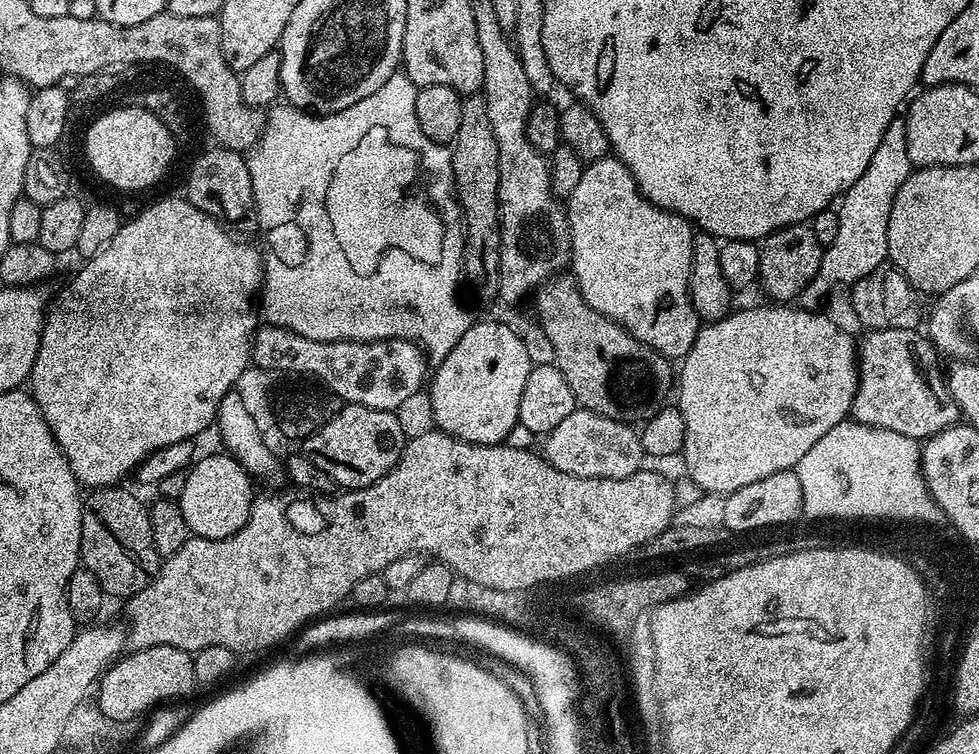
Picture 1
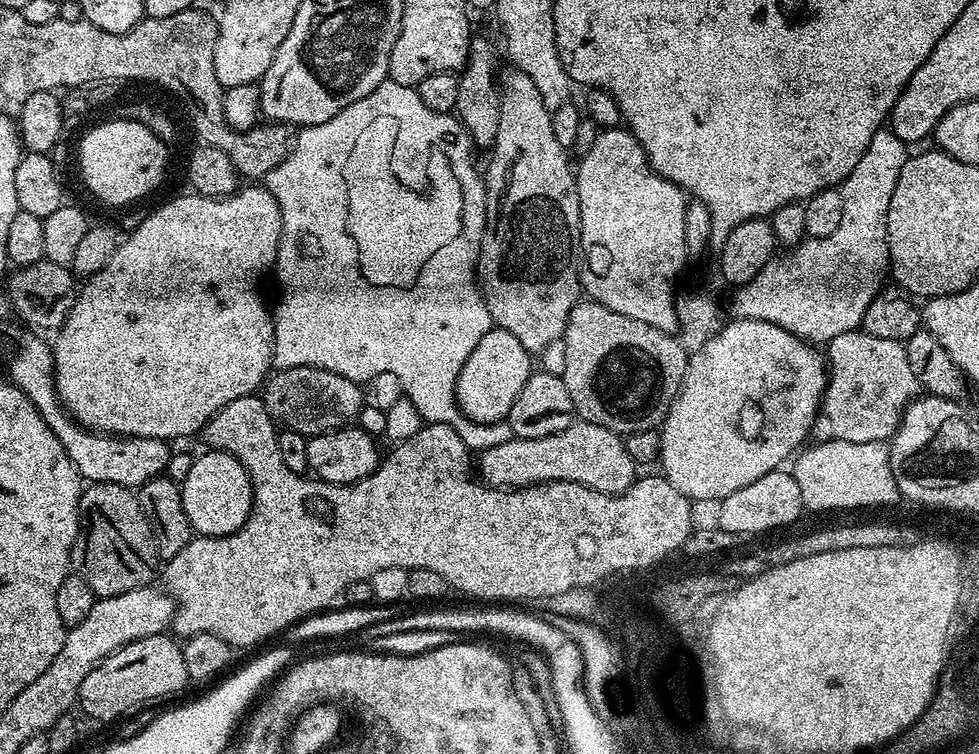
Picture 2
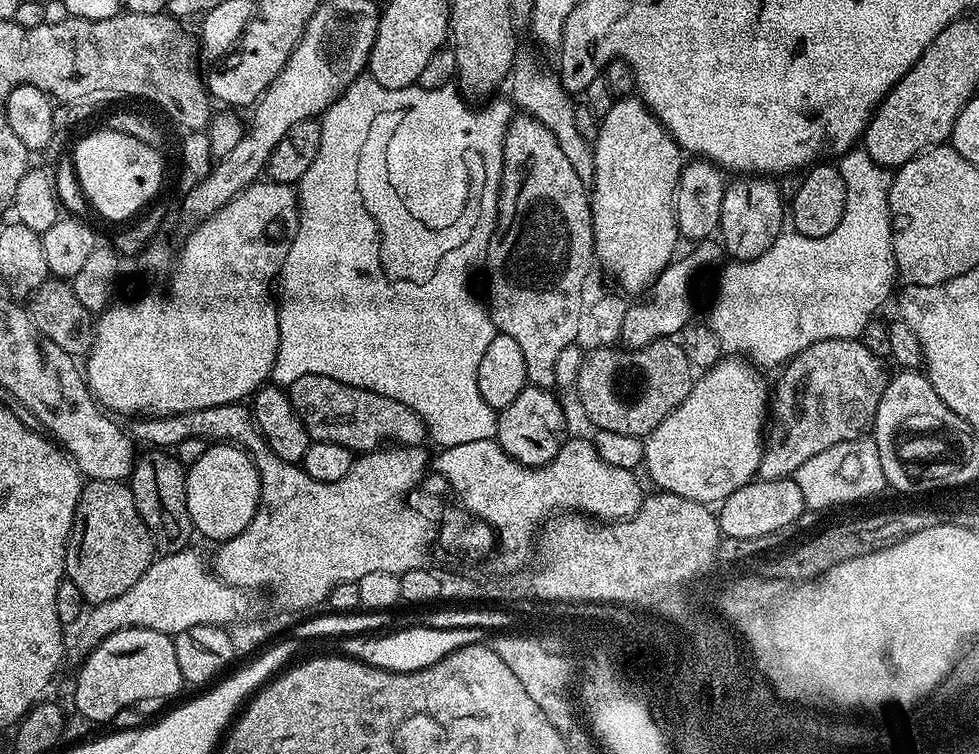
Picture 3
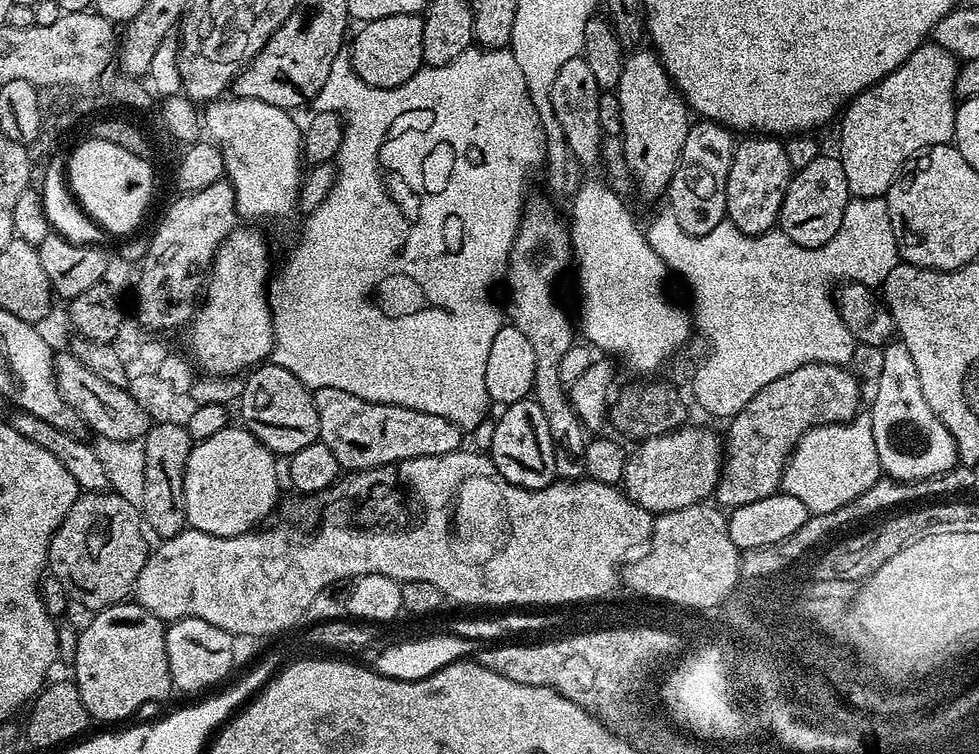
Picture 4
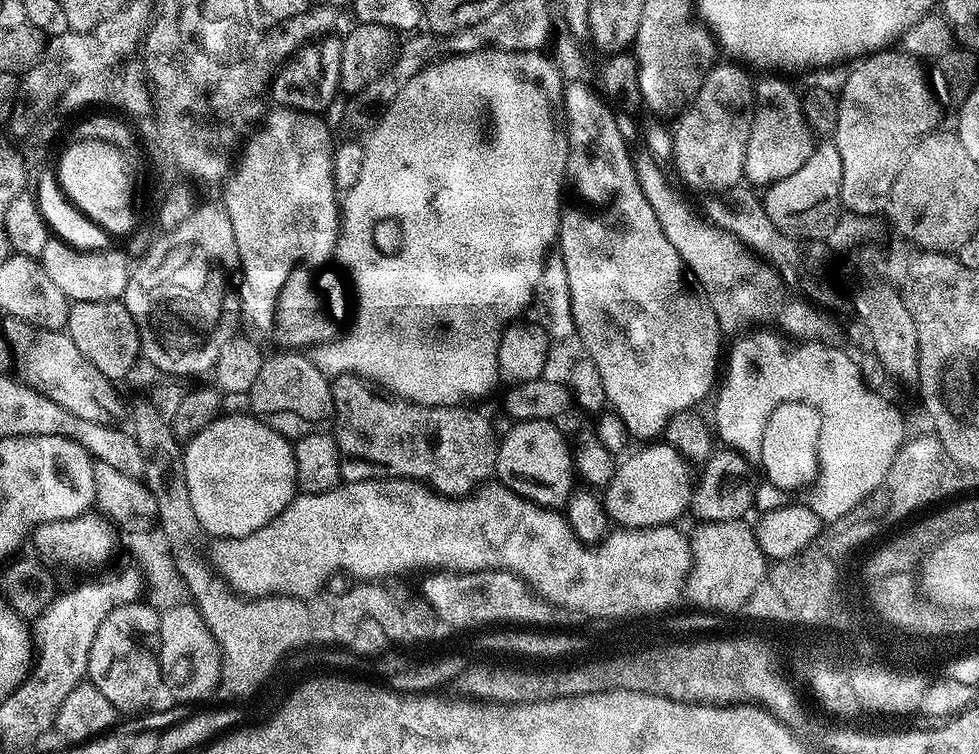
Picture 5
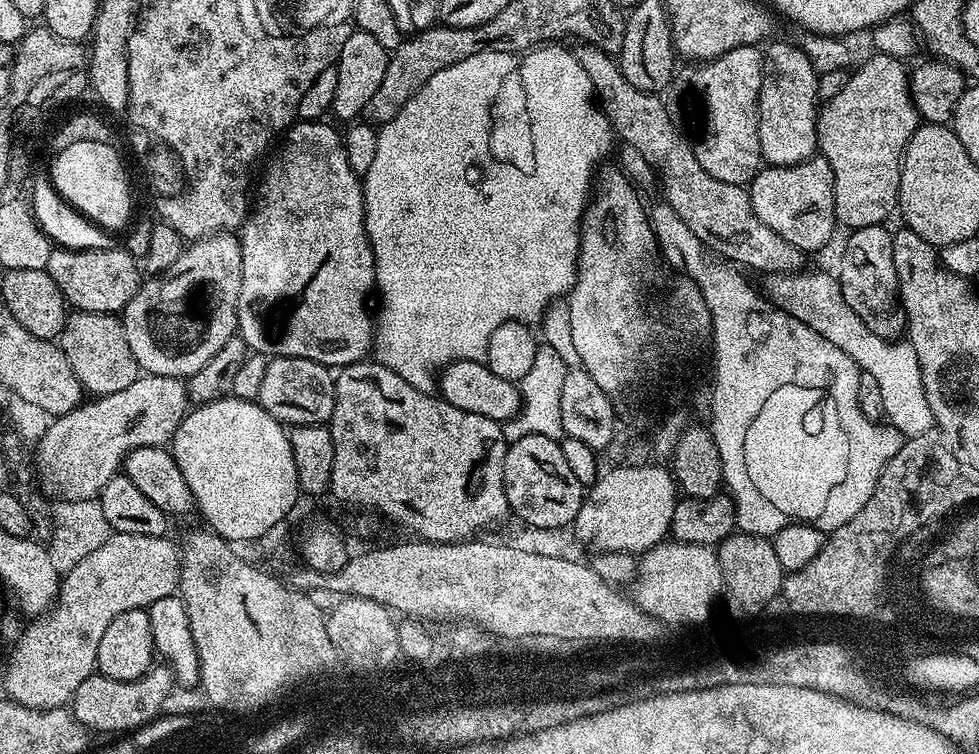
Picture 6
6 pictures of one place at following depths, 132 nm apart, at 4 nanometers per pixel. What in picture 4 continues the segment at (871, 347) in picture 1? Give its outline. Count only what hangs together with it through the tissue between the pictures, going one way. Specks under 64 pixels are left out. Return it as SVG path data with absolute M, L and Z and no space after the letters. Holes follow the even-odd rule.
M838 364L798 366L798 370L790 370L790 374L774 378L774 382L762 386L762 390L758 390L758 394L754 394L754 398L746 402L744 409L727 421L726 459L723 461L720 480L714 493L715 503L721 509L731 510L746 506L746 502L758 502L758 498L770 498L781 491L784 468L799 440L810 429L818 428L822 424L847 424L861 411L860 384L848 371L847 367Z

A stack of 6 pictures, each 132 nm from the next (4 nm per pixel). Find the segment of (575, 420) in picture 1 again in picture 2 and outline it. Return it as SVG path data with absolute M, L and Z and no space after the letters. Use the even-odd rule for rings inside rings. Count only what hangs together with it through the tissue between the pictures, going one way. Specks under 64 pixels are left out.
M574 422L566 430L546 438L509 438L490 444L486 451L479 453L478 476L493 488L529 488L532 484L565 480L615 494L624 492L638 479L638 465L630 458L621 433L606 430L606 426Z

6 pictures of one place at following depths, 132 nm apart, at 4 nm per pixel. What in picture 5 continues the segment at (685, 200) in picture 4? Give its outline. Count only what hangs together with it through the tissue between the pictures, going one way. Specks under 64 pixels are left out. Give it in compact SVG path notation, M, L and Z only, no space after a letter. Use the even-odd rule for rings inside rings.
M719 66L705 75L698 94L675 117L676 129L670 132L670 156L676 159L676 172L686 187L696 192L728 192L744 180L753 104L754 86L746 77Z

